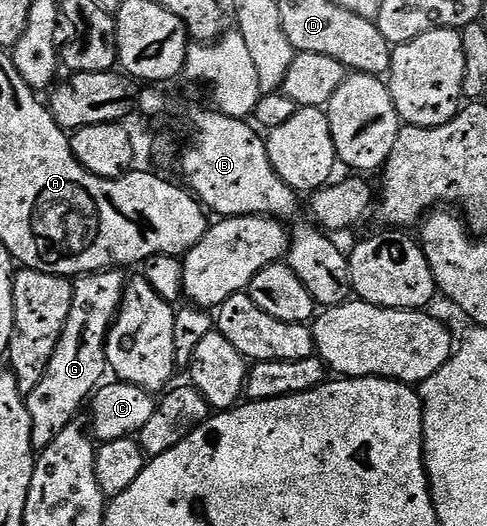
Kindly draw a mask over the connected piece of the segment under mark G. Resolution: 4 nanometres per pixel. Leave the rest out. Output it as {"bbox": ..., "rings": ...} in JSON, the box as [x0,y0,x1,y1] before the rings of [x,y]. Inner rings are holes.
{"bbox":[26,270,127,450],"rings":[[[118,270],[104,272],[87,272],[73,281],[74,293],[72,294],[72,310],[68,310],[68,322],[60,334],[60,342],[52,354],[52,362],[48,362],[48,370],[44,370],[44,378],[40,378],[40,386],[36,390],[26,393],[28,415],[32,418],[32,446],[41,450],[50,445],[52,438],[60,434],[69,424],[79,419],[78,411],[83,411],[84,405],[93,397],[96,389],[103,383],[107,375],[106,362],[106,335],[114,325],[118,316],[118,308],[122,305],[122,295],[126,289],[127,277]]]}

